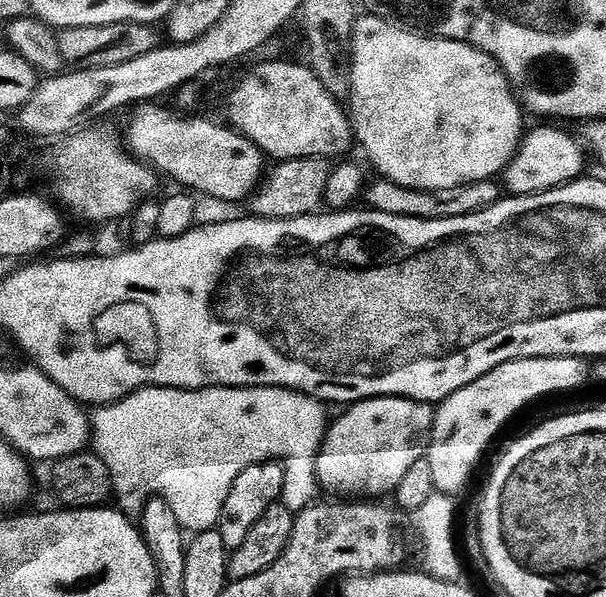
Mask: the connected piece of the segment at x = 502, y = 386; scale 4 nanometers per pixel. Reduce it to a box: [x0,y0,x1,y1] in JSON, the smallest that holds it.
[426,356,584,494]

